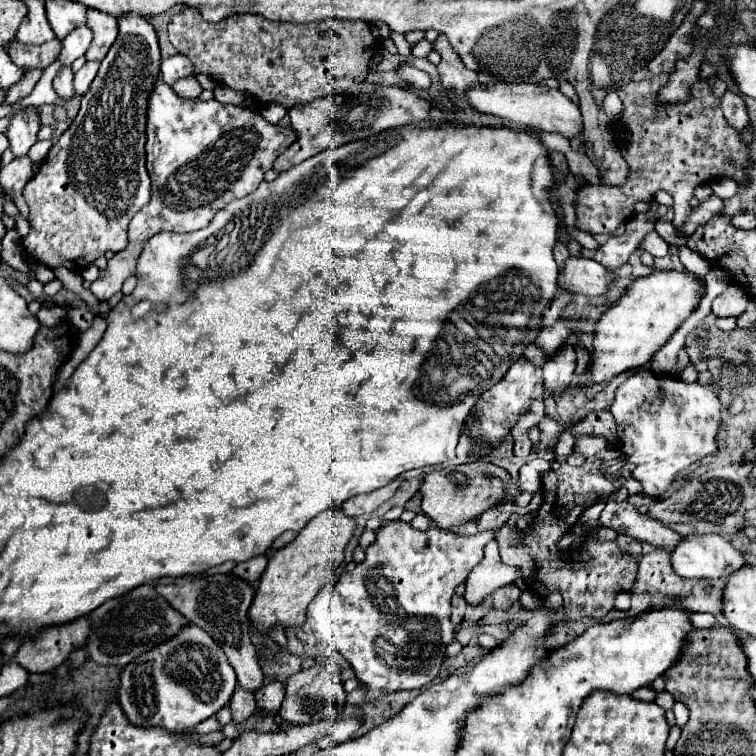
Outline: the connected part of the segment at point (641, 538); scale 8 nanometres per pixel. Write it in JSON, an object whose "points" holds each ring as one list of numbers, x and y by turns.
{"points":[[606,502,606,508,600,514,600,522,618,534,626,534,638,542,648,542,656,548,672,550,672,546,680,542,680,534,664,528,658,520,640,514,628,502]]}

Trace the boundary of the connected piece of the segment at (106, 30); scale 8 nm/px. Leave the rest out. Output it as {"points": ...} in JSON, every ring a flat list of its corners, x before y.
{"points":[[88,8,86,26,94,32,94,40,86,52,86,58,88,60,102,60,118,36,118,18]]}

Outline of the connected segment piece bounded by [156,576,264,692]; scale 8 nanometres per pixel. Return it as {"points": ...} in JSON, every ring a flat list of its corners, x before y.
{"points":[[206,576,206,578,160,578,156,582,158,594,162,594,180,614,184,614,192,624,206,630,216,644,224,650,228,662,238,674,238,684,244,690,256,692,264,674,258,664,258,654,252,644,252,622,248,618,248,608,254,600,254,588,234,576]]}

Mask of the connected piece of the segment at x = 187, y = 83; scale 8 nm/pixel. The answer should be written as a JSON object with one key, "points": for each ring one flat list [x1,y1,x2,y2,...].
{"points":[[182,78,180,82,176,82,174,92,176,92,180,98,196,100,196,98,202,94,202,88,200,88,200,84,196,82,196,78]]}

